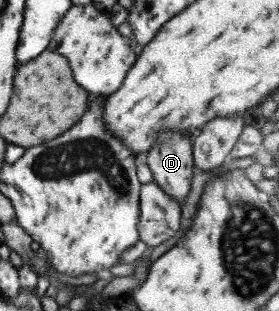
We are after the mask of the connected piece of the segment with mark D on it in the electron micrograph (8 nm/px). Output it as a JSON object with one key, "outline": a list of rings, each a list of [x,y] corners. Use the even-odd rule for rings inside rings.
{"outline":[[[168,129],[161,132],[157,144],[145,152],[152,180],[180,206],[188,194],[190,178],[197,172],[191,153],[191,137]]]}

